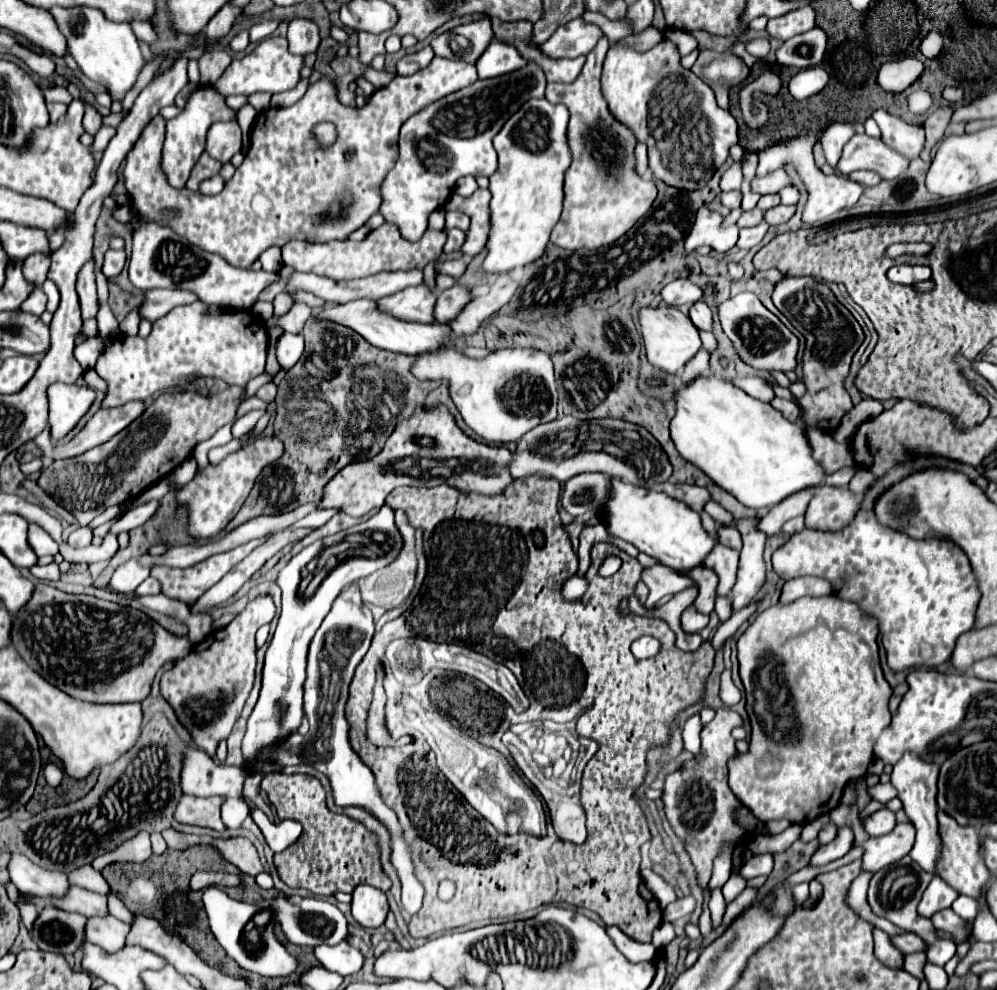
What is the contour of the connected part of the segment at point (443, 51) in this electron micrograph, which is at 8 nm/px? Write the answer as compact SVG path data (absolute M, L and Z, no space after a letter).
M484 17L480 21L472 21L460 25L448 33L442 33L432 41L432 49L438 57L444 59L460 59L476 63L478 57L492 43L494 33L490 27L490 19Z

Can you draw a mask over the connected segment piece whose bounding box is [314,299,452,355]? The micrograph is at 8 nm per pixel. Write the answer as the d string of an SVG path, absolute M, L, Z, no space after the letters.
M356 299L356 301L348 301L348 303L340 303L340 305L326 305L320 309L318 315L314 315L314 319L334 321L334 323L344 325L348 329L354 329L360 337L364 337L370 345L374 345L378 349L394 351L394 353L406 353L406 355L420 355L420 353L432 351L440 345L448 345L448 341L452 339L448 325L438 325L438 323L424 325L424 323L400 321L400 319L394 319L390 315L378 313L376 303L368 301L368 299Z

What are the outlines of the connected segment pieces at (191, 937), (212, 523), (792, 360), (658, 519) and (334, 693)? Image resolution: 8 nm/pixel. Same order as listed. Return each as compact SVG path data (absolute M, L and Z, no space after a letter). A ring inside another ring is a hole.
M210 845L206 847L190 847L186 851L164 851L162 855L152 855L148 861L136 865L136 863L114 863L106 869L102 869L102 877L108 881L110 889L124 901L124 905L136 913L136 915L146 915L146 917L156 917L156 921L160 921L160 925L170 933L170 935L178 935L184 939L184 943L188 947L194 949L194 953L200 953L200 957L204 957L204 961L208 959L208 963L212 965L220 965L222 961L226 961L228 957L222 955L222 949L218 945L216 949L216 941L210 935L208 929L208 921L206 921L206 911L202 905L202 891L192 891L190 889L190 877L196 871L206 871L206 859L222 859L216 851L214 855L208 855L208 849L212 849ZM134 879L148 879L154 885L154 893L146 895L136 891L136 901L130 901L128 897L128 885L132 885Z
M262 435L252 441L248 441L238 451L230 453L226 459L222 459L218 465L208 463L206 469L196 471L194 479L186 485L182 485L176 493L176 499L182 507L186 507L188 513L188 525L186 533L194 539L210 539L218 535L240 511L242 503L250 495L256 477L262 473L262 469L284 453L284 443L274 435Z
M742 291L734 297L730 297L728 301L724 301L718 307L720 313L720 323L724 333L732 339L740 359L744 363L748 363L754 369L760 371L794 371L796 369L796 355L798 355L798 337L786 329L786 325L772 313L768 311L760 299L750 293L750 291Z
M612 479L610 501L604 505L604 525L614 537L620 537L636 545L642 553L660 559L662 565L684 573L696 565L702 565L704 557L712 551L716 541L702 527L700 515L682 501L676 501L664 493L656 493L644 487L626 485L626 481Z
M356 583L346 587L334 601L334 607L330 609L328 617L318 627L316 635L310 641L310 649L308 649L304 707L306 707L306 717L310 721L310 731L306 735L290 733L292 737L286 737L286 741L270 743L270 747L266 745L266 749L258 751L258 765L274 763L274 765L286 767L286 765L304 763L304 759L306 759L314 769L318 769L320 773L324 773L330 779L336 805L340 805L340 807L362 805L364 809L374 813L392 831L392 843L394 843L392 863L398 869L400 883L402 883L402 905L410 915L414 915L422 907L424 887L414 877L410 849L404 843L398 817L390 807L384 805L384 801L376 789L376 783L374 783L374 773L370 771L370 767L366 767L362 763L362 759L354 753L354 749L350 747L350 741L348 741L350 725L344 717L344 707L348 701L348 687L354 677L354 669L366 655L372 635L374 635L372 613L362 611L362 607L364 607L364 603L360 599L360 591L358 591Z

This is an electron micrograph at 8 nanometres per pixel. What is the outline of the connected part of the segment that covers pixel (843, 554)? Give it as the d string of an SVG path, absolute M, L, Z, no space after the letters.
M860 509L854 515L854 521L850 521L850 525L846 525L846 529L842 531L830 533L818 529L802 529L800 533L794 533L780 549L774 551L772 567L784 581L806 575L826 577L826 581L830 581L832 585L832 595L854 601L864 615L872 615L878 621L882 647L886 649L888 667L892 671L904 671L910 667L936 667L944 663L952 655L956 639L972 629L980 599L968 557L958 545L954 545L954 541L910 539L880 525L874 513L866 509Z

